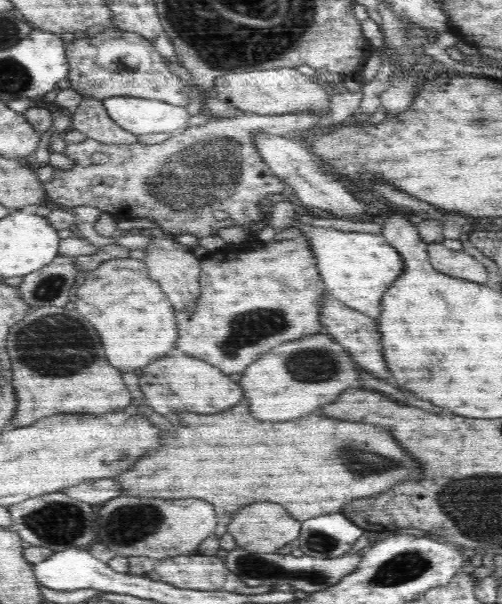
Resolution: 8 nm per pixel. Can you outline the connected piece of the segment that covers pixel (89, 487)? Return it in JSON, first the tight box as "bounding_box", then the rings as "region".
{"bounding_box":[63,478,121,505],"region":[[[111,478],[97,480],[97,482],[83,482],[77,486],[63,488],[63,493],[87,504],[102,505],[104,502],[121,496],[121,486]]]}

